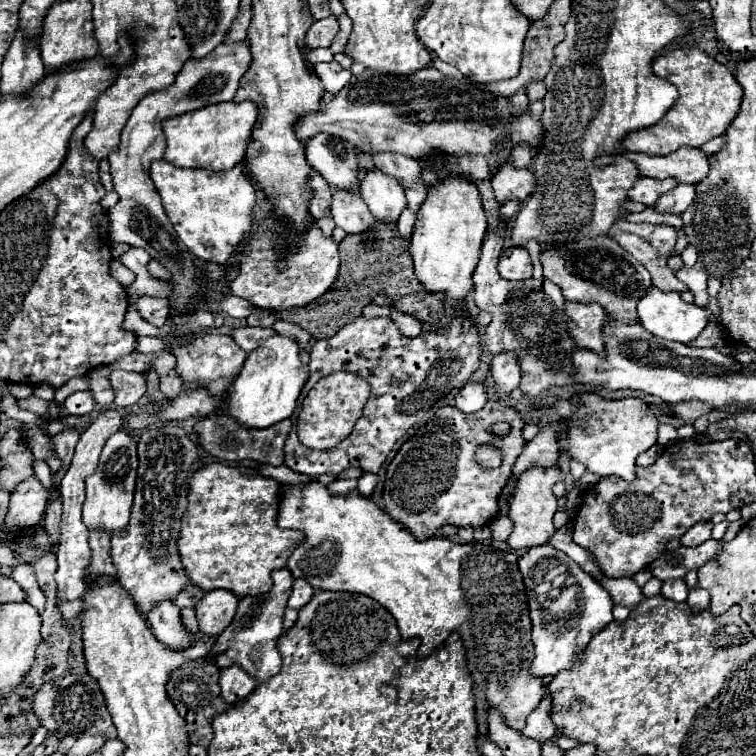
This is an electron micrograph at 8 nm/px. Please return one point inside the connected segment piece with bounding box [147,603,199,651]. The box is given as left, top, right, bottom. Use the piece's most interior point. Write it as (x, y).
(165, 621)

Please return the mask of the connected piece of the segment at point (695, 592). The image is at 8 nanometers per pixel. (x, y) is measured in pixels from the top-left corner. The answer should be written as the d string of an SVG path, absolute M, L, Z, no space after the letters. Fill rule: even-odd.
M691 589L689 591L689 597L687 597L687 603L693 611L703 611L709 607L709 593L705 589Z

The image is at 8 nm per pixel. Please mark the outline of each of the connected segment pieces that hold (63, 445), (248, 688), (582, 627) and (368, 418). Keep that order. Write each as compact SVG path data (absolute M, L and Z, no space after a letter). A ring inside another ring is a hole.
M65 427L59 435L53 437L53 441L55 441L55 453L61 459L61 469L53 473L53 479L61 481L65 471L69 469L69 463L71 463L71 457L73 457L73 449L75 449L75 445L79 441L79 431L73 429L73 427Z
M229 667L221 671L219 687L227 705L233 705L243 701L255 689L255 679L249 679L249 675L241 667Z
M549 545L525 551L519 557L519 569L523 573L533 621L531 639L535 645L535 659L531 673L541 677L557 675L559 671L571 667L573 657L589 643L593 631L599 631L613 621L615 603L599 581L579 569L565 553Z
M389 317L355 319L343 327L335 337L317 341L311 349L309 379L301 389L299 399L325 375L335 371L351 371L361 375L371 385L371 395L363 407L361 419L357 419L353 431L333 449L315 451L299 443L299 439L285 441L285 465L309 477L323 473L339 475L349 467L357 467L363 473L377 473L387 459L393 445L417 423L417 415L429 411L443 395L463 387L479 367L479 333L469 321L453 319L441 333L421 333L417 337L405 337L397 331Z

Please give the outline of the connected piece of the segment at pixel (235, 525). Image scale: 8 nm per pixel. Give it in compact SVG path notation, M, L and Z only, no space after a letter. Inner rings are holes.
M211 463L193 473L189 481L189 495L187 495L189 507L183 515L181 533L179 533L179 555L185 571L189 573L189 579L199 589L209 591L195 607L201 633L219 635L235 617L237 603L239 603L237 597L267 593L269 587L273 585L271 571L283 569L287 565L289 555L305 541L305 535L301 531L281 529L277 525L281 493L283 493L283 485L279 481L275 481L273 477L261 475L253 467L243 467L243 465L233 467L223 463Z

